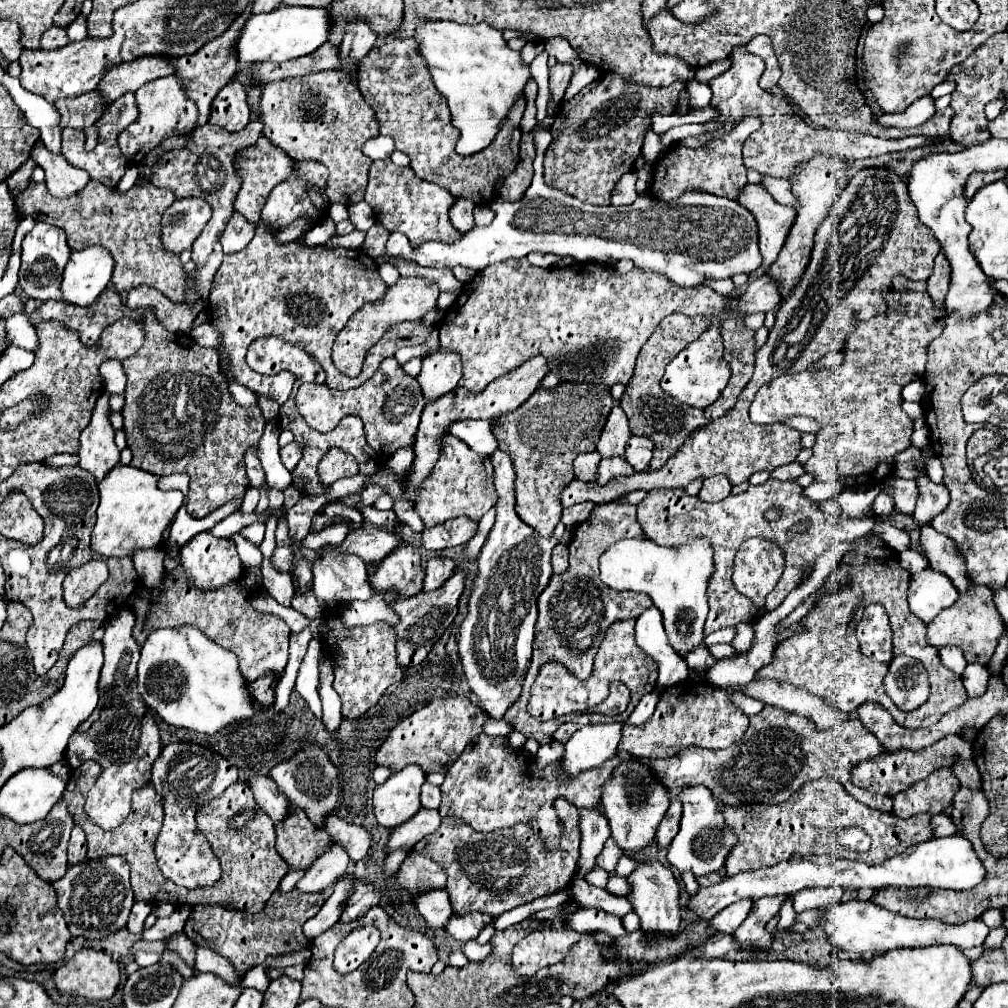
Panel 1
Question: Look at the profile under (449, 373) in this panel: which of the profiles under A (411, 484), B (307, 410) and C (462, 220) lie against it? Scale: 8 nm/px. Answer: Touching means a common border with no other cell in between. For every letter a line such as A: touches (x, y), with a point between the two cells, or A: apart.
A: touches (443, 395)
B: touches (421, 390)
C: apart

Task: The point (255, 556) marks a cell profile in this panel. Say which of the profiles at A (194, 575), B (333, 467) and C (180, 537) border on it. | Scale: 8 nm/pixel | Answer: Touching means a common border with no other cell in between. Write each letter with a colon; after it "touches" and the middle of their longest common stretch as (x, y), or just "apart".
A: touches (236, 551)
B: apart
C: apart

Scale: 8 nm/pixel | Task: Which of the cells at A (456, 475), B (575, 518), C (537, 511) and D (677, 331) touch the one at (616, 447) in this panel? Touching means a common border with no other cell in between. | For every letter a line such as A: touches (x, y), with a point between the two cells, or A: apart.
A: apart
B: apart
C: touches (603, 426)
D: touches (627, 418)

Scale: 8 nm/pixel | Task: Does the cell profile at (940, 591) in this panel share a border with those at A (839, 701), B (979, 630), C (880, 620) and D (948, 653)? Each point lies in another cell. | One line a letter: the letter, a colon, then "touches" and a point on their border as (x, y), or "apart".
A: touches (908, 604)
B: touches (944, 608)
C: apart
D: apart

